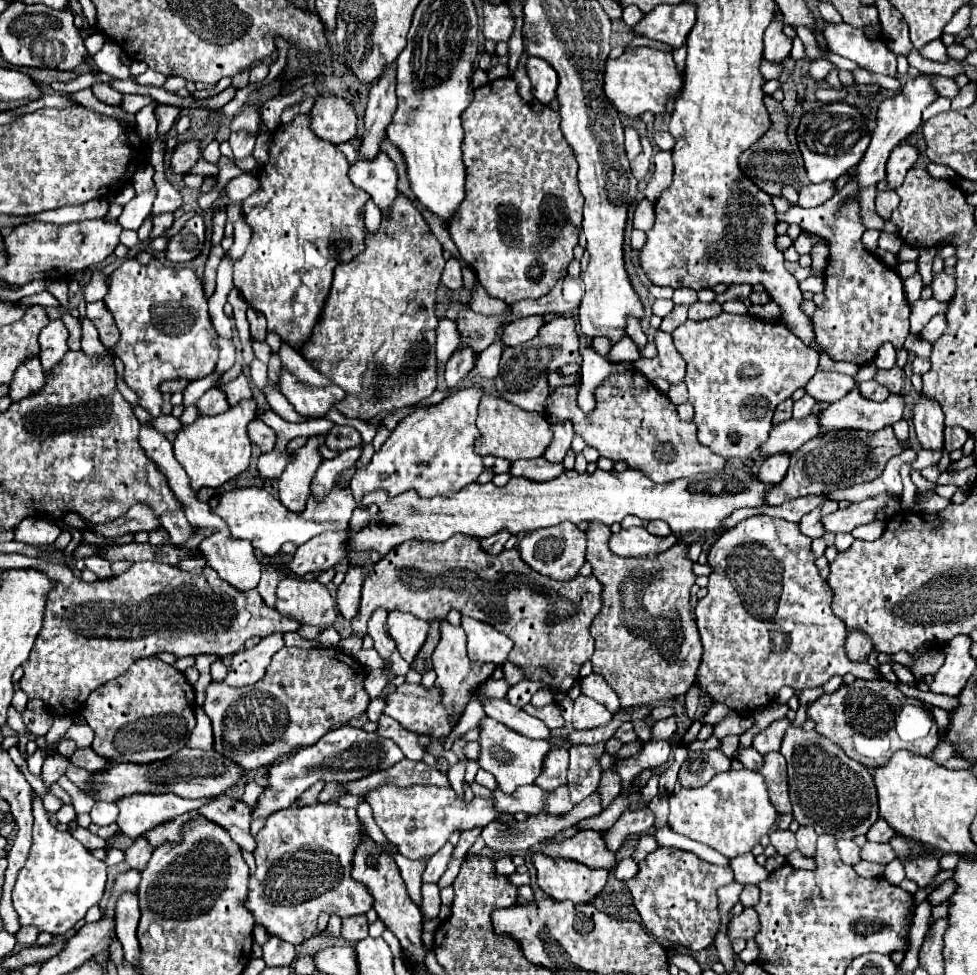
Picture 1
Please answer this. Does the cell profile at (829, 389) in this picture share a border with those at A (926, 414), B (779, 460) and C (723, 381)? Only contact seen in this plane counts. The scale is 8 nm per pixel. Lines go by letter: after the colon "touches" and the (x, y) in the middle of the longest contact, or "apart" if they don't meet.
A: apart
B: apart
C: touches (809, 379)

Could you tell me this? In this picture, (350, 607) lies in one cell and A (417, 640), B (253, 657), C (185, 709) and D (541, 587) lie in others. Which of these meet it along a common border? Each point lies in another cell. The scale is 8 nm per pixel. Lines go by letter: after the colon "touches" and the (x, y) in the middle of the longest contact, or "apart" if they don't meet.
A: apart
B: apart
C: apart
D: touches (360, 596)

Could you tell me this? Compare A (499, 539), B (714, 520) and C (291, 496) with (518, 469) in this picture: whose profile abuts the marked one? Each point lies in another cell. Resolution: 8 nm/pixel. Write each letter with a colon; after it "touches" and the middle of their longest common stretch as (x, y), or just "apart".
A: apart
B: touches (537, 481)
C: apart

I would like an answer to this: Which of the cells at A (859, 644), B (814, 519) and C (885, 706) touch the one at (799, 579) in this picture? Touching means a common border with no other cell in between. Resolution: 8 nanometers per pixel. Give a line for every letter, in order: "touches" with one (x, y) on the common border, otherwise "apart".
A: touches (846, 654)
B: touches (802, 532)
C: touches (870, 679)

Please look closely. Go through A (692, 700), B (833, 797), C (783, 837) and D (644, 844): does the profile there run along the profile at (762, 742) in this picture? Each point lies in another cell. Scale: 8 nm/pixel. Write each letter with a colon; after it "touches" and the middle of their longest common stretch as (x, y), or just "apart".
A: apart
B: touches (783, 737)
C: apart
D: apart

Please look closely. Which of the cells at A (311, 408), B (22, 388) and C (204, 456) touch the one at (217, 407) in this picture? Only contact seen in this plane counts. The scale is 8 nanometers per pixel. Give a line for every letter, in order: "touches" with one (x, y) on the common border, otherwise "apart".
A: apart
B: apart
C: touches (216, 414)

